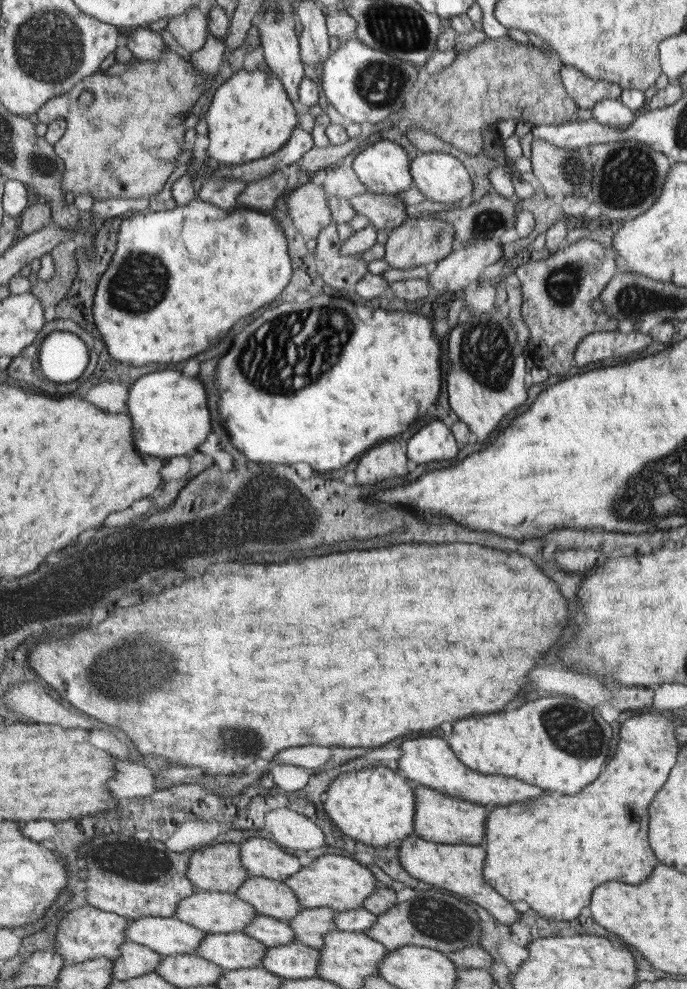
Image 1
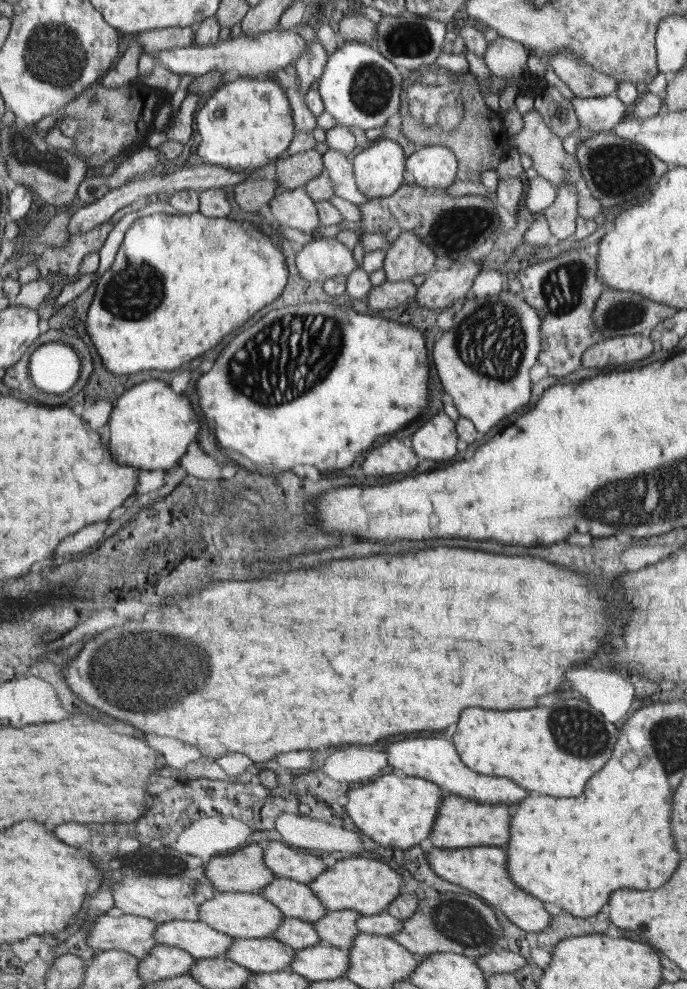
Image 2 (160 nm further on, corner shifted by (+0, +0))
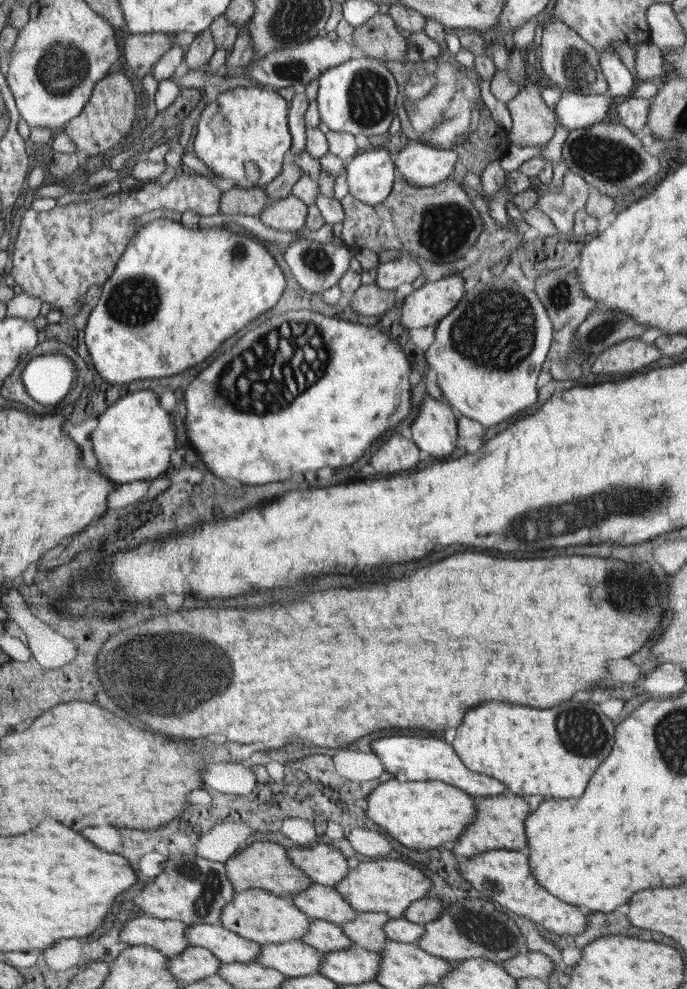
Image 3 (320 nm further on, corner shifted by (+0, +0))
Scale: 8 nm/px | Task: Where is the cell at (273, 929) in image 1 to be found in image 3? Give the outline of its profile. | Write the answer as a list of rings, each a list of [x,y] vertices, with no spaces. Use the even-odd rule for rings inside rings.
[[[320,919],[311,920],[309,931],[301,940],[324,954],[353,946],[353,940],[340,925]]]

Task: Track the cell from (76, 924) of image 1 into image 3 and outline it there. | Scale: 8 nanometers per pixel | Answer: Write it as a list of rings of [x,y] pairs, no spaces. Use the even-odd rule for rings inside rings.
[[[146,914],[126,922],[120,933],[123,944],[150,946],[168,958],[178,957],[189,948],[187,930],[191,924],[179,920],[159,919]]]

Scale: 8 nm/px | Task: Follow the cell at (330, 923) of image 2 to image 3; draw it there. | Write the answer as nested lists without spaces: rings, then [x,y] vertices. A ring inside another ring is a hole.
[[[359,912],[354,920],[343,922],[340,926],[353,940],[353,945],[362,946],[368,952],[379,952],[388,939],[383,926],[391,919],[388,913]]]

